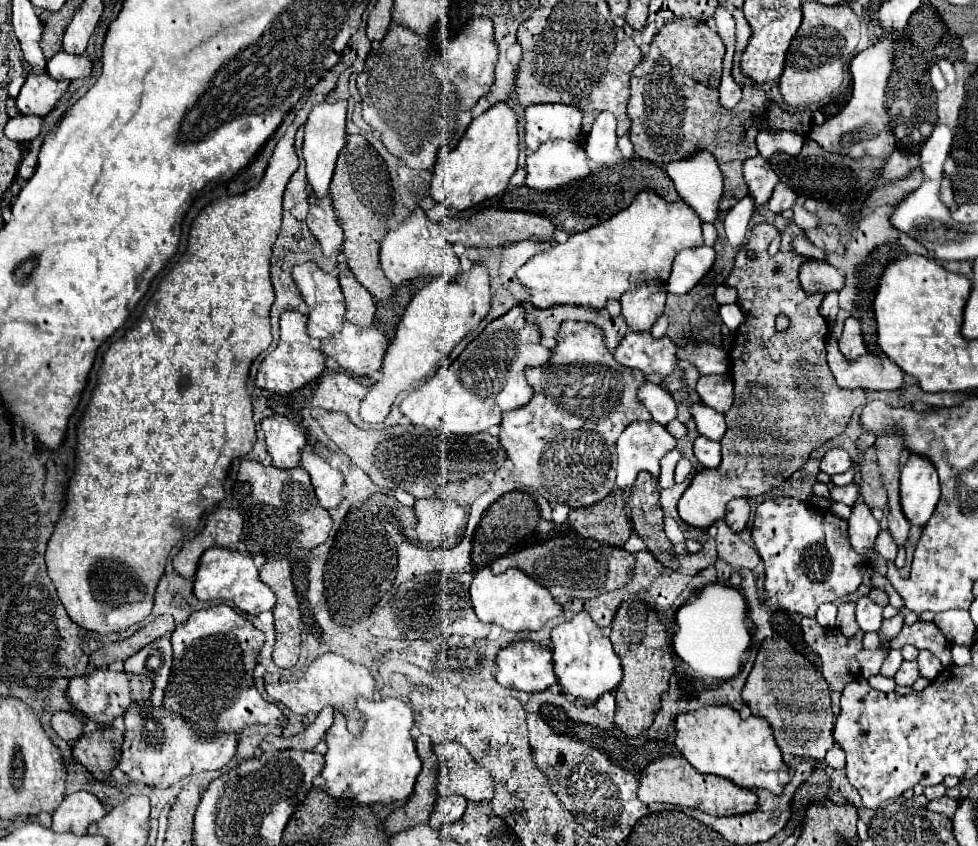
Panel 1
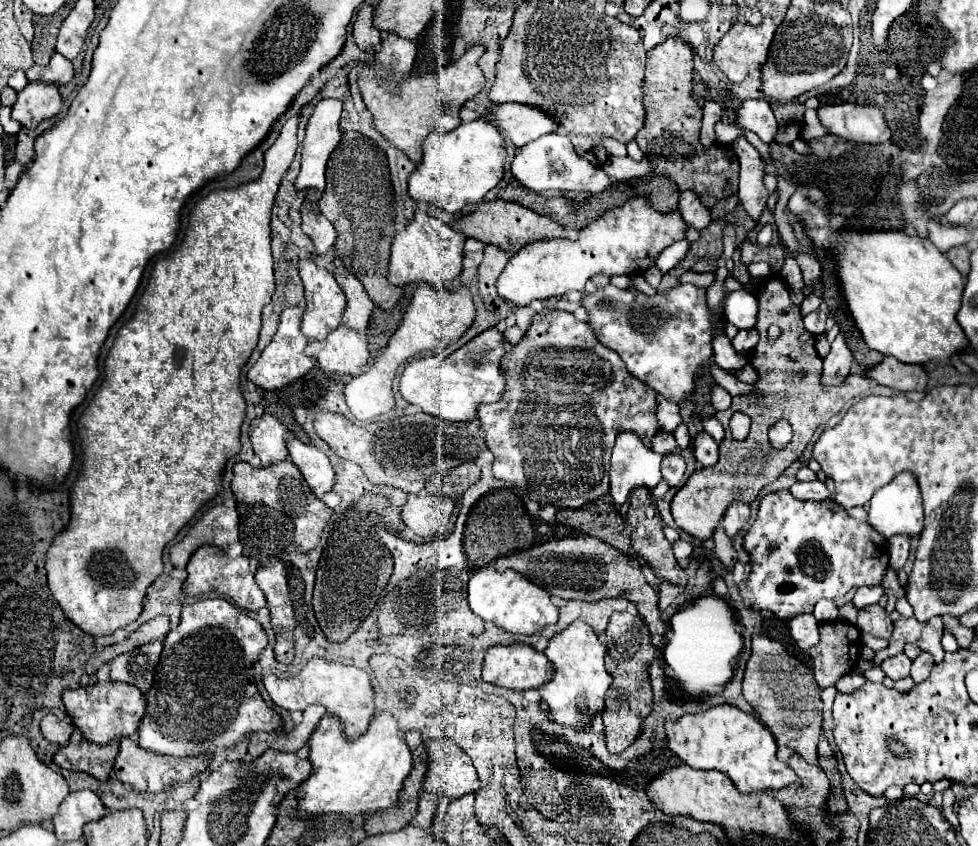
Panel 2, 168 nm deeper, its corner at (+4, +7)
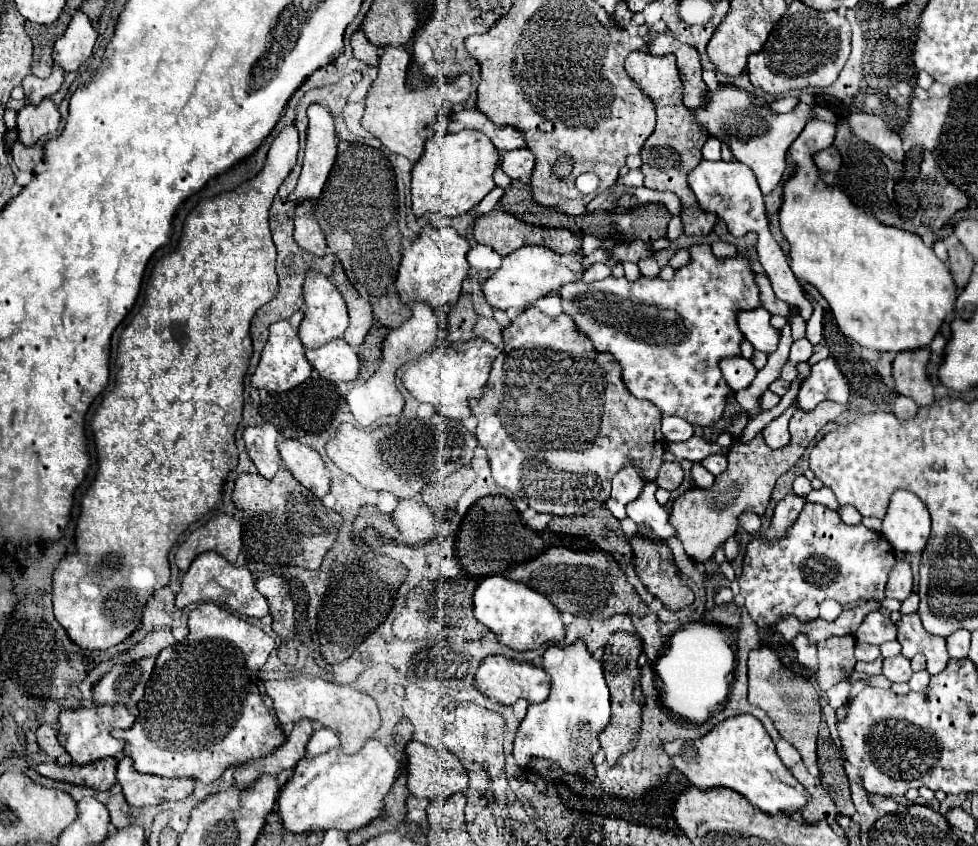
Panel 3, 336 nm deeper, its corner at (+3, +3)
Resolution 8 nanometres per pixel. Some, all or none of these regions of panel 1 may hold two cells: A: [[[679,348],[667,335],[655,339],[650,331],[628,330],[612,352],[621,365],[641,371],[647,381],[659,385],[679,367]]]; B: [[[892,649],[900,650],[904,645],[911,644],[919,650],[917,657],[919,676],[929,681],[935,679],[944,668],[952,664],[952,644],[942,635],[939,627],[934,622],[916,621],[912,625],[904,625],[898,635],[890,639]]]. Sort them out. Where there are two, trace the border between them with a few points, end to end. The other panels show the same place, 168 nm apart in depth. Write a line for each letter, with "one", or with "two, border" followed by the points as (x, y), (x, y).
A: one
B: two, border (919, 650), (926, 649), (930, 651), (944, 667)

